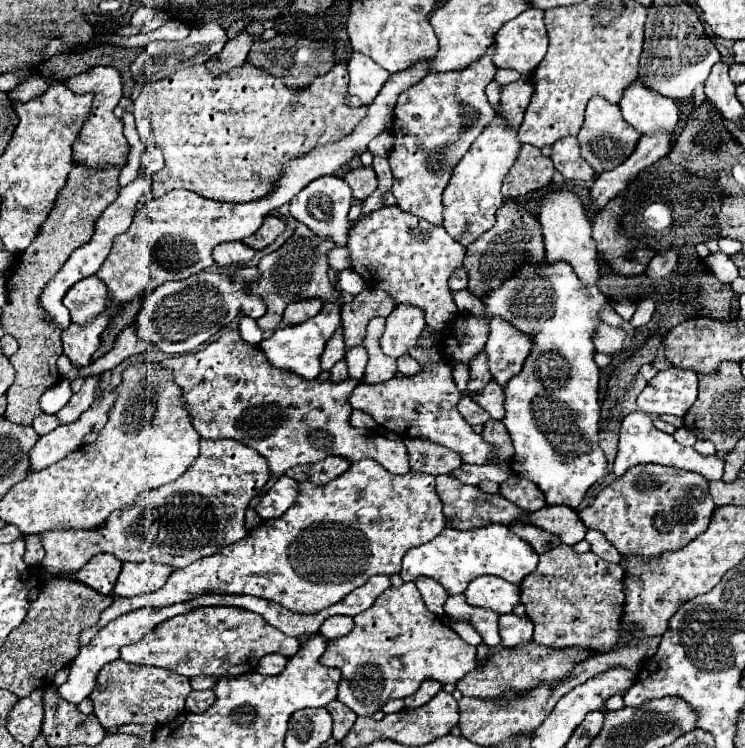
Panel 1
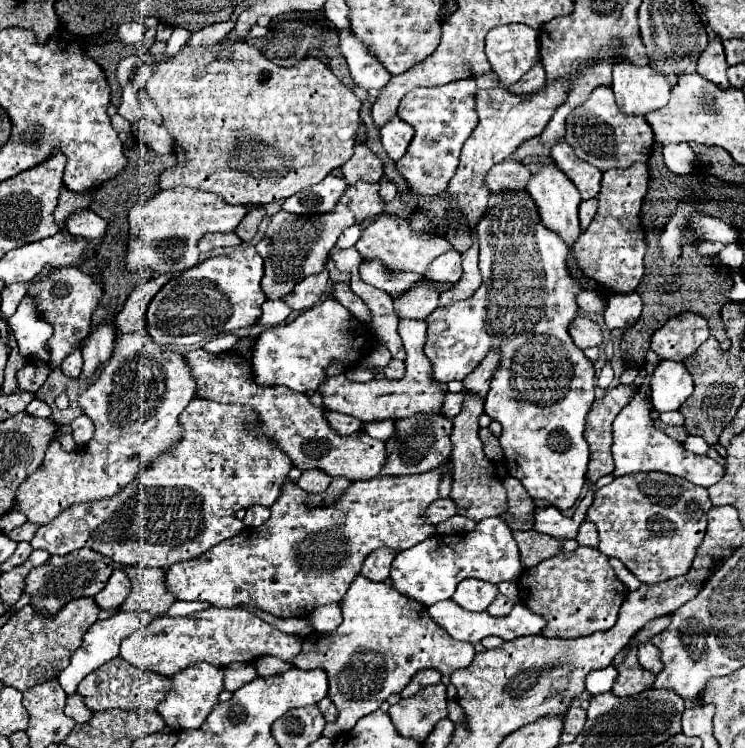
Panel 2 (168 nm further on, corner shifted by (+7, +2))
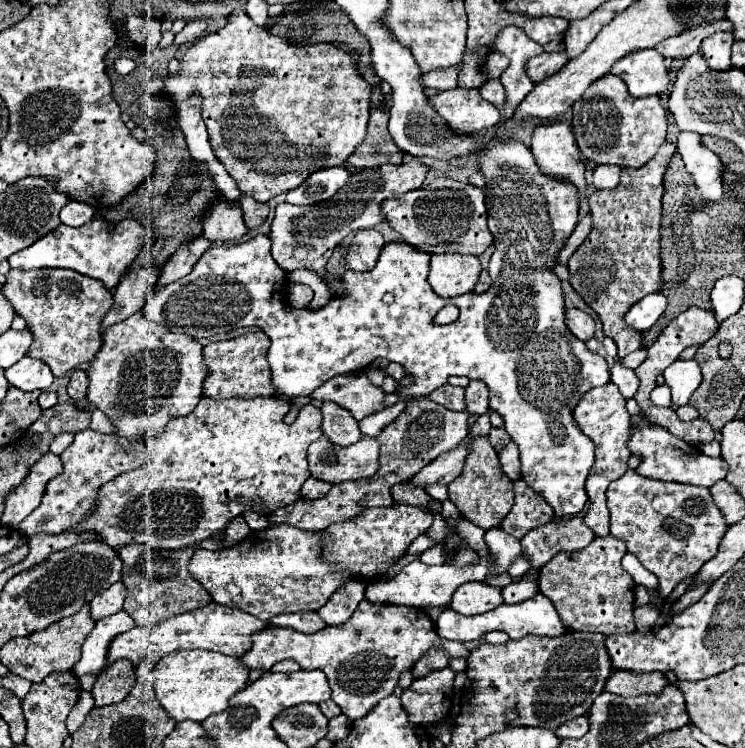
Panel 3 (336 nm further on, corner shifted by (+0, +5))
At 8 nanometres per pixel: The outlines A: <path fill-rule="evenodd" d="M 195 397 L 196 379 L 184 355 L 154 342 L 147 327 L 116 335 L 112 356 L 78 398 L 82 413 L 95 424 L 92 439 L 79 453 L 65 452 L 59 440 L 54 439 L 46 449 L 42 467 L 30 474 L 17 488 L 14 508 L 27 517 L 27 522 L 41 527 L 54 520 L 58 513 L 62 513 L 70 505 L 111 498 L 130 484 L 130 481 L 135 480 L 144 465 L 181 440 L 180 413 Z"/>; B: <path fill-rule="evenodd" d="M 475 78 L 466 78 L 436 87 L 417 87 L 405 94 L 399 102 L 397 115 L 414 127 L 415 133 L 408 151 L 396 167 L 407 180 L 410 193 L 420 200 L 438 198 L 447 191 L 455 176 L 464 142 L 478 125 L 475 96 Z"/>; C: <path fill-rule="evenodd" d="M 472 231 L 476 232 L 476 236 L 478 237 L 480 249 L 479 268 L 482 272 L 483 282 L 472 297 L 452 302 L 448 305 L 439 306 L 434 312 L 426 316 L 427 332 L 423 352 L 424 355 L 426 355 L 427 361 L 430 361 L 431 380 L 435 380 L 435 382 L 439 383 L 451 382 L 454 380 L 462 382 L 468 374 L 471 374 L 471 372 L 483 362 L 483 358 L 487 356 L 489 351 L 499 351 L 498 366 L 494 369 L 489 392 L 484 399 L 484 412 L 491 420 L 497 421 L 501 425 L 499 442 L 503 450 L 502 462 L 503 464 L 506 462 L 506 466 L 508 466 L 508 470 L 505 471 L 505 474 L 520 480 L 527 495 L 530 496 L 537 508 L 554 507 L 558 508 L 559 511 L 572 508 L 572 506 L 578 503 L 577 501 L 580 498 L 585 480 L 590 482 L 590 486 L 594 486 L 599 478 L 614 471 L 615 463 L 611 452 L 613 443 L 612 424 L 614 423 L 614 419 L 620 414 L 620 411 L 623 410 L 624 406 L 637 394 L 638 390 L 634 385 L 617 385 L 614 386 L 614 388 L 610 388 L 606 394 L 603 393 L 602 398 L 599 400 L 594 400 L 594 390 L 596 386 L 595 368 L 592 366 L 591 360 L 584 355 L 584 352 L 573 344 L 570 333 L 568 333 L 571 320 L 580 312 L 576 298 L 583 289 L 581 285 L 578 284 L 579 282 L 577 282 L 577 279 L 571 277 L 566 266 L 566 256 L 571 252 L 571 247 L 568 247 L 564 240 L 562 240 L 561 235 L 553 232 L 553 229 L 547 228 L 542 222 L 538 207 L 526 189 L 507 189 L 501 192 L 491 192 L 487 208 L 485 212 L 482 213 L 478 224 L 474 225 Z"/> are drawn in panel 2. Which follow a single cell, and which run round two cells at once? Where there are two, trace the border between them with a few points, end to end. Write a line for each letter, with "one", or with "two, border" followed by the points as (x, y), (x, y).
A: one
B: one
C: two, border (594, 400), (585, 415), (584, 421), (583, 437), (588, 444), (585, 479)

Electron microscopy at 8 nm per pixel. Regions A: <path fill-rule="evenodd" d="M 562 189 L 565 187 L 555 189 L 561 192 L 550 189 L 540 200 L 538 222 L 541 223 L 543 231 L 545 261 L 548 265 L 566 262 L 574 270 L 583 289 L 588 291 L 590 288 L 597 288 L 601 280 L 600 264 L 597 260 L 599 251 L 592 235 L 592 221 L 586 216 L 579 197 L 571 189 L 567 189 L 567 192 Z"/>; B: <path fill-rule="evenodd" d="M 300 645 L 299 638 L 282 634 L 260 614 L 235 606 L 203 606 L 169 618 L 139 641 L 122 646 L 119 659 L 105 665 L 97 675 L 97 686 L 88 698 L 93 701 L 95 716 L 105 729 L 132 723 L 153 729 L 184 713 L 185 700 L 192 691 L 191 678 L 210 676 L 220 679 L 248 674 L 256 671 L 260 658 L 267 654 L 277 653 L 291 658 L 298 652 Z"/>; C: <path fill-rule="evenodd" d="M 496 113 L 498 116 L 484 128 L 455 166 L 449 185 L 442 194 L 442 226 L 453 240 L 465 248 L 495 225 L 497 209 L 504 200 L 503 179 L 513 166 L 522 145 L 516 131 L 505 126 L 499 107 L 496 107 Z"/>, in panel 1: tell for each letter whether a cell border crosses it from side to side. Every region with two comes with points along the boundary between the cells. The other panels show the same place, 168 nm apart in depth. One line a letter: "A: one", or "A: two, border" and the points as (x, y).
A: one
B: two, border (119, 659), (134, 664), (148, 664), (172, 669), (189, 679)
C: one

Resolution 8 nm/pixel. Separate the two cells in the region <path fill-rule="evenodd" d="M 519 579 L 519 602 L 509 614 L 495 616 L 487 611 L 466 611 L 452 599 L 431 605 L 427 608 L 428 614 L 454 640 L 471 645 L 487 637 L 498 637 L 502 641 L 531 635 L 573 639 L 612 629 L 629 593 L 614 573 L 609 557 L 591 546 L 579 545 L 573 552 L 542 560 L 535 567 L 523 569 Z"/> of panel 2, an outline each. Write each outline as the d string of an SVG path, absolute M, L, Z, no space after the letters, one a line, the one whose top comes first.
M579 545L573 552L557 554L553 558L542 560L535 567L523 569L519 579L517 583L519 601L547 620L546 629L541 636L548 638L581 638L594 632L612 629L618 621L620 607L629 593L628 588L614 573L609 557L591 546Z
M452 599L437 602L427 609L433 622L438 624L441 629L446 630L454 640L469 642L471 645L477 644L477 642L479 643L483 638L487 637L498 637L498 639L502 641L512 641L515 640L515 638L541 635L547 626L547 620L544 619L543 616L533 612L528 606L520 601L515 603L509 614L501 616L490 615L487 611L466 611L464 608L454 603Z

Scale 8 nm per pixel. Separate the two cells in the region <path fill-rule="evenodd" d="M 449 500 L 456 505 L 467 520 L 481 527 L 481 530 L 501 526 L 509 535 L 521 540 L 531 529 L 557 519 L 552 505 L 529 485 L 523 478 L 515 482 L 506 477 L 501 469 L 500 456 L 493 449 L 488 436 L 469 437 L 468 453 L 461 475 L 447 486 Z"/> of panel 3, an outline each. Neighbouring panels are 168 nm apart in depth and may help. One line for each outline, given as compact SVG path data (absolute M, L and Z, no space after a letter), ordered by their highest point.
M488 436L469 437L468 453L461 475L449 483L447 490L449 500L456 505L467 520L481 527L481 530L492 529L501 524L514 504L513 481L506 477L501 469L500 456L493 449Z
M523 478L516 479L513 485L513 508L500 524L506 533L521 540L531 529L557 519L552 505L535 493Z

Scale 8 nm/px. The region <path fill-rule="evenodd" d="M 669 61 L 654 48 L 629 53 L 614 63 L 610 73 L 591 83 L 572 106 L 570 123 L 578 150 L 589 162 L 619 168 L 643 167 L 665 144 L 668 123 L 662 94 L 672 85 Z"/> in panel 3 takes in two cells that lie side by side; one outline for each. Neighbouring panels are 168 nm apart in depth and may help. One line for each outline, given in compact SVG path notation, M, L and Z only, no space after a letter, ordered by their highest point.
M654 48L642 49L621 57L610 72L625 82L634 98L662 96L672 85L669 61Z
M611 72L591 83L572 109L570 128L580 154L589 162L638 169L651 161L667 140L670 117L665 101L653 95L632 97L625 82Z

